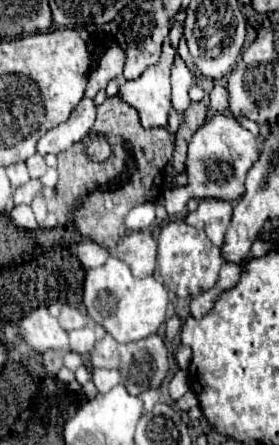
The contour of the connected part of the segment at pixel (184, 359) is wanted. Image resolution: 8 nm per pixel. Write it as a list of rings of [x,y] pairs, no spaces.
[[[178,345],[178,349],[176,349],[176,359],[178,359],[182,371],[188,369],[188,365],[190,365],[190,357],[192,357],[192,349],[186,347],[186,345]]]

